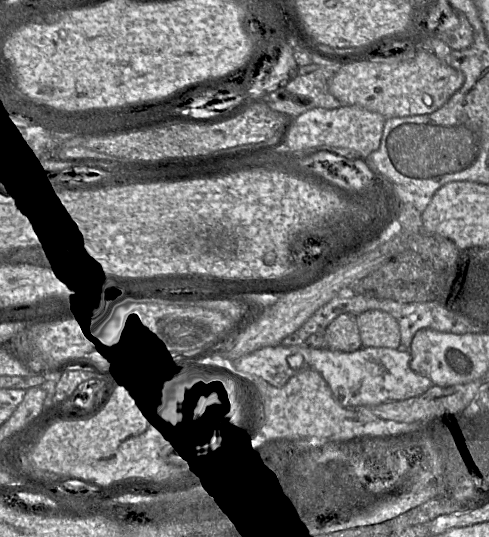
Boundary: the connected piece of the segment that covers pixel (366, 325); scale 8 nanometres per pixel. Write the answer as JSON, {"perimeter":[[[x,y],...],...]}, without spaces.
{"perimeter":[[[368,310],[357,316],[357,324],[362,347],[400,348],[400,324],[391,314]]]}

